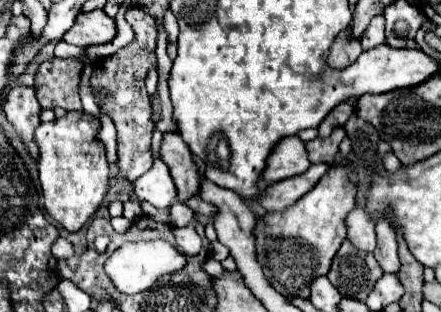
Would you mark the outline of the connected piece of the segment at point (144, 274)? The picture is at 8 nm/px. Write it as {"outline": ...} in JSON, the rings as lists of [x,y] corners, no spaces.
{"outline":[[[137,241],[121,245],[105,263],[105,273],[117,287],[117,291],[135,295],[147,291],[159,277],[171,275],[173,271],[181,271],[187,265],[187,259],[167,241]]]}

